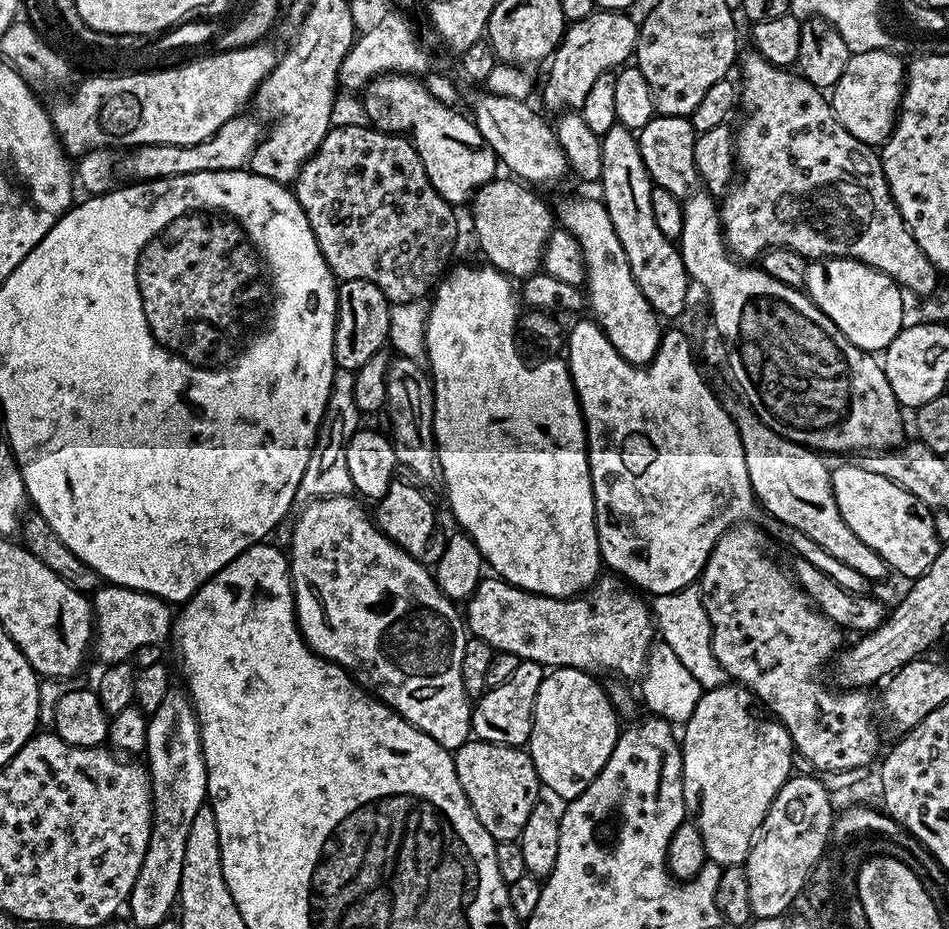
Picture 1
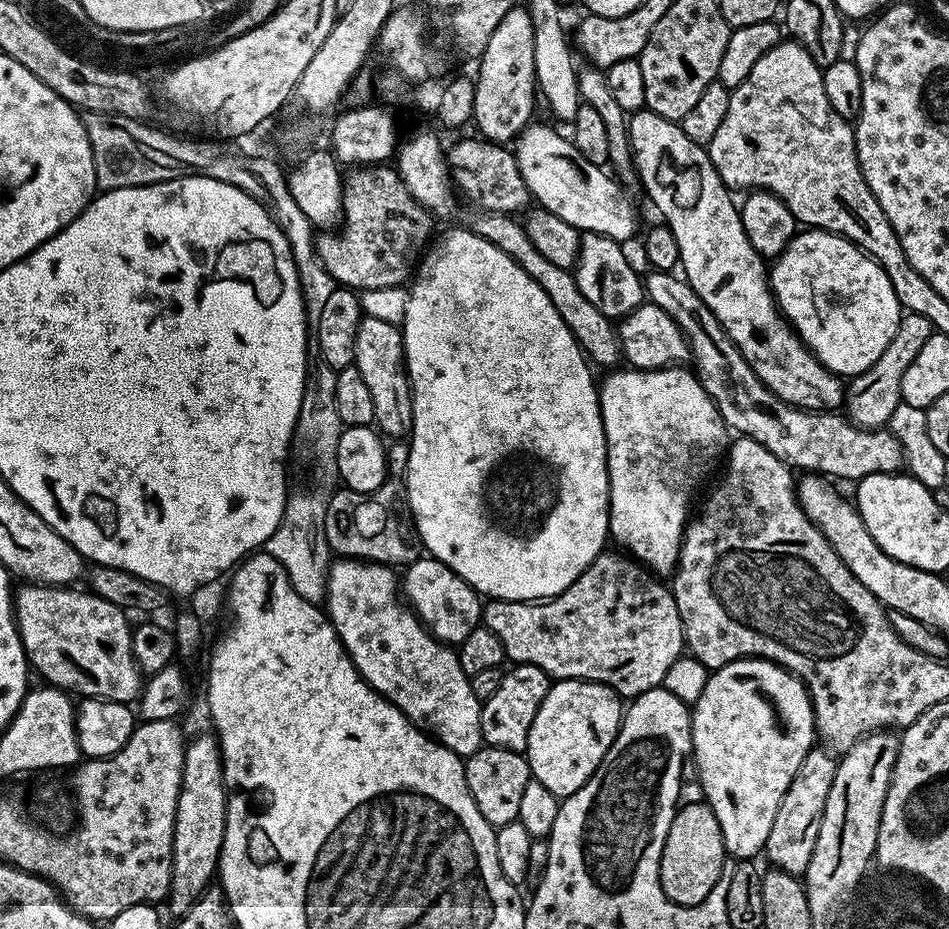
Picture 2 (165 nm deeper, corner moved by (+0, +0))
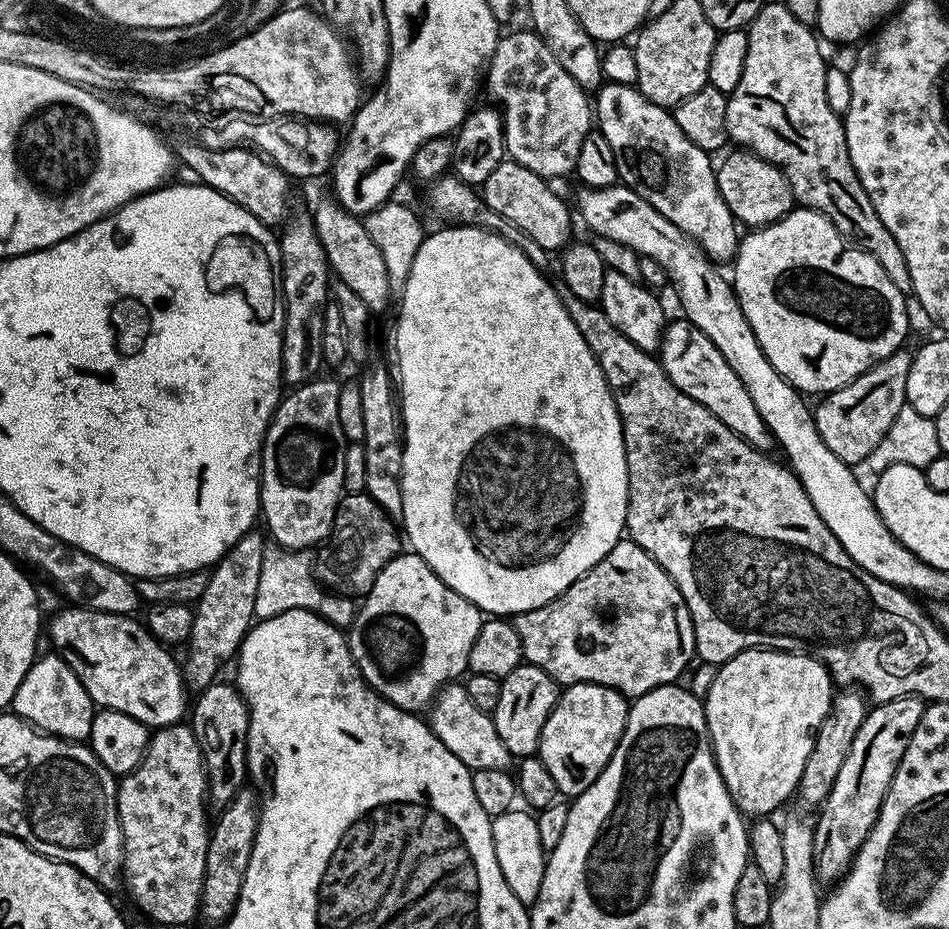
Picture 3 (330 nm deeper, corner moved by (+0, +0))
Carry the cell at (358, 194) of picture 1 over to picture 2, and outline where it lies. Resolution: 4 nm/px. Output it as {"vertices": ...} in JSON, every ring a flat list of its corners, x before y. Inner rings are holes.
{"vertices":[[356,166,347,173,344,180,344,211,340,232,324,230,316,240,314,255,336,280,337,285,351,290,382,290,399,288,409,283,410,277,417,271,418,265,429,247,432,236,432,213,415,200,406,190,400,173,392,166]]}

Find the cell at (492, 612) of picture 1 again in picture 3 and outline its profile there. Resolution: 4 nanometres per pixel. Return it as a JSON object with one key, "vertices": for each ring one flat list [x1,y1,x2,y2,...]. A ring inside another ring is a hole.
{"vertices":[[622,538,584,576,579,576,558,598,546,606,521,612,514,623,522,640,524,660,550,674,557,685,601,684,617,688,625,697,635,698,663,684,675,684,681,678,688,659,696,656,694,626,690,610,670,574,654,562,642,546]]}

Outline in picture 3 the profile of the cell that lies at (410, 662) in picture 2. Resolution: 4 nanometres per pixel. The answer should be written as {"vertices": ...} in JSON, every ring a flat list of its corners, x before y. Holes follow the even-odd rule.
{"vertices":[[463,683,446,684,437,692,434,703,427,709,426,723,438,742,442,742,442,746,446,746,446,750,450,750,450,754,454,754,454,758,462,761,467,768,508,768,513,763,514,757,508,753,506,746,502,746,502,738,498,738,491,715,474,706]]}

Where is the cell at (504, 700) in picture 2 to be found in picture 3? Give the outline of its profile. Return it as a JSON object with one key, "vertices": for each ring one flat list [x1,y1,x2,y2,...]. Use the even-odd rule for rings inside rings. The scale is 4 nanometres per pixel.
{"vertices":[[522,662,511,674,501,679,498,706,490,715,498,730,498,738,502,738,502,746,506,746,512,757,537,755,542,726,546,726,546,718,550,718,557,699,556,681,550,678,550,674,546,674,546,670,533,664]]}

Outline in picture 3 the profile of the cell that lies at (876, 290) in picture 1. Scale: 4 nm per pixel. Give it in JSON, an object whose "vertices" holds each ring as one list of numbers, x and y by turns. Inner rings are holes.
{"vertices":[[796,206,781,220,775,220,774,223,766,224,763,228,749,231,747,234,749,236,745,235,741,239,734,257,736,297,742,306,742,314,746,314,746,322,750,322,750,326,754,330,754,338,758,338,758,342,762,346,766,358,774,366,774,370,778,370,778,374,782,374,782,378,789,380,801,394,809,394,808,392,827,394,838,390,862,375,867,368,873,368,882,358,901,351,905,347,904,339,908,336,908,308,904,305,905,293,900,292,898,286,894,286,894,282,890,282,886,270,882,270,882,266,871,252,865,252,863,248,849,243,845,237,841,236,840,231,833,226,828,217,821,212,815,212,813,208]]}

